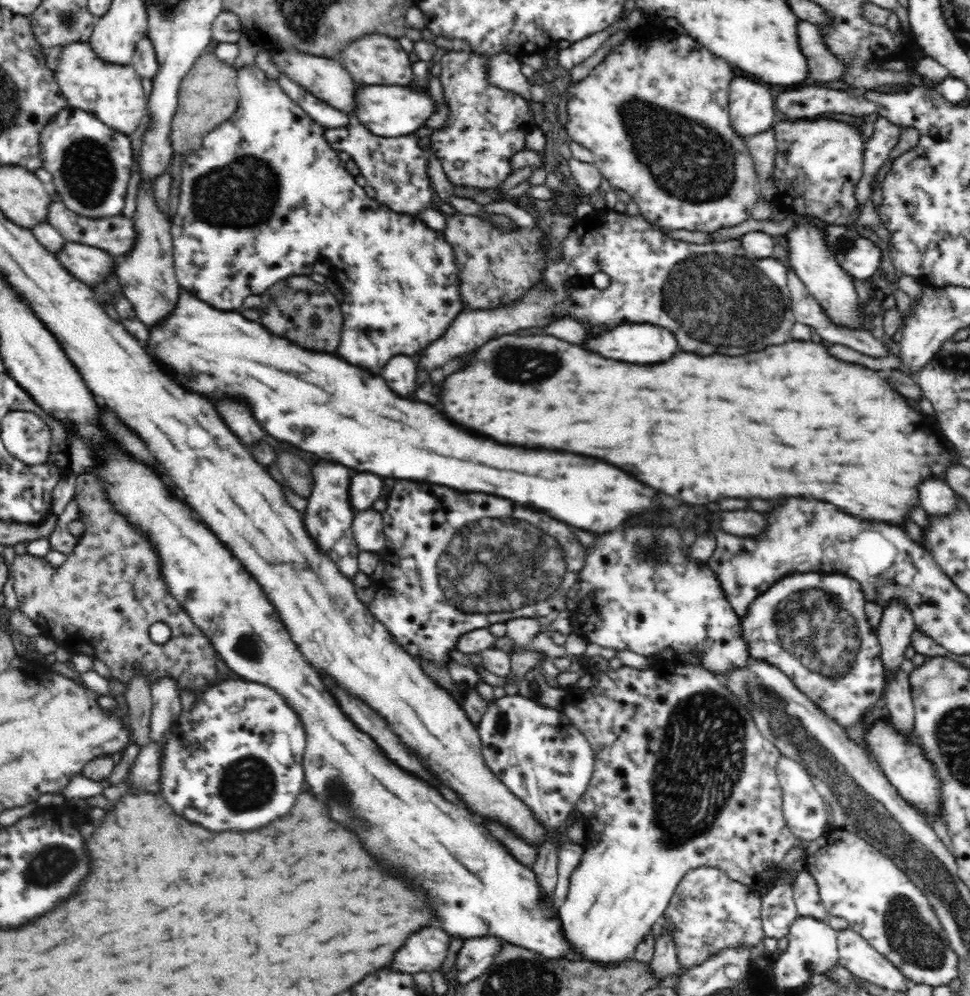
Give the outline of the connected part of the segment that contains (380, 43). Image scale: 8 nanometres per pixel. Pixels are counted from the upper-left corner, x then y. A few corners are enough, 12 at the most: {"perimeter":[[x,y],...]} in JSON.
{"perimeter":[[372,33],[336,60],[356,83],[410,86],[413,56]]}

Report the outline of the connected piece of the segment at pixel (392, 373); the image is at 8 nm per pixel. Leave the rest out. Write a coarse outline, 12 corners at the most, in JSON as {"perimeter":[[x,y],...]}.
{"perimeter":[[410,356],[385,364],[384,380],[402,396],[416,390],[416,364]]}

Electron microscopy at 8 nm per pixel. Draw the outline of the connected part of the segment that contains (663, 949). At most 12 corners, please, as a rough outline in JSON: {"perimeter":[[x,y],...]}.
{"perimeter":[[668,927],[655,940],[648,963],[654,978],[680,973],[676,945]]}

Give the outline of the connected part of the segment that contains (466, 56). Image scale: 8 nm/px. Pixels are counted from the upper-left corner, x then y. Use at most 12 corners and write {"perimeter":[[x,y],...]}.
{"perimeter":[[450,49],[450,115],[429,140],[452,184],[494,191],[535,118],[489,82],[490,56]]}

